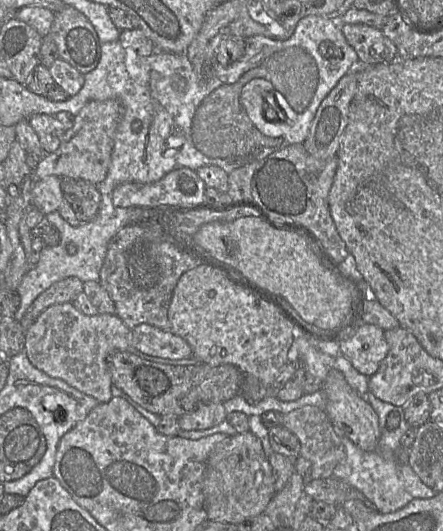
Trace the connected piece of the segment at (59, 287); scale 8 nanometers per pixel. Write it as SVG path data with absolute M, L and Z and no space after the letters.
M73 276L52 284L33 301L25 312L25 315L20 320L23 329L26 331L48 307L73 302L83 292L83 284L84 282L81 279Z

